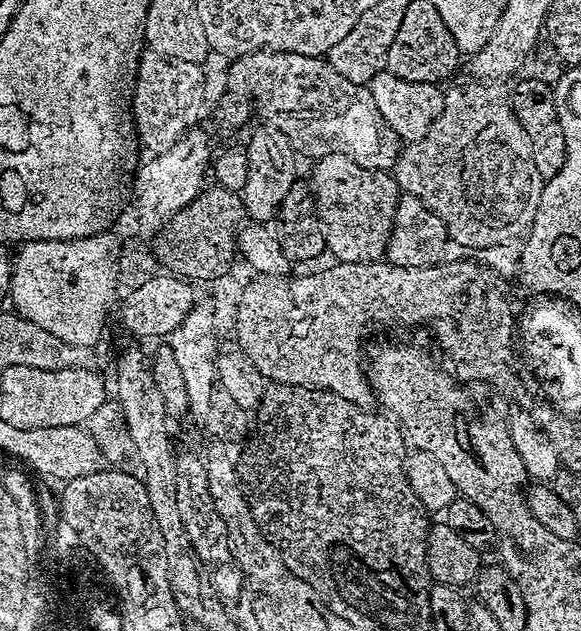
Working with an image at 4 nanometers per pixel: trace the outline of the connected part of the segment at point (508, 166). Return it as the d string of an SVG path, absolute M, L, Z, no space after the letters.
M495 83L474 84L459 85L456 89L450 90L448 88L446 90L442 117L431 126L431 130L420 141L413 141L402 146L399 161L395 164L393 170L393 176L403 193L408 193L417 199L421 199L421 203L425 203L425 207L429 207L429 211L433 211L433 215L437 215L437 219L441 219L441 223L445 223L447 236L454 244L456 241L463 249L486 251L489 249L499 249L503 247L506 241L511 241L514 237L522 238L526 234L535 221L537 203L541 203L541 191L543 190L545 179L541 175L541 171L537 171L537 163L533 163L531 140L525 131L525 127L517 119L509 93L507 97L506 91L499 89L503 87Z

